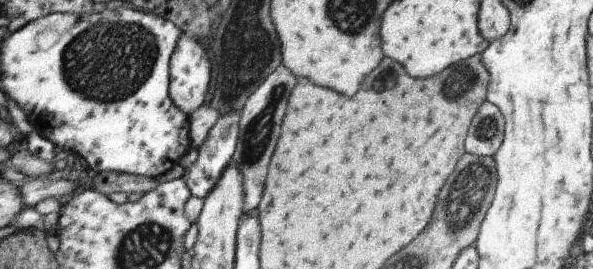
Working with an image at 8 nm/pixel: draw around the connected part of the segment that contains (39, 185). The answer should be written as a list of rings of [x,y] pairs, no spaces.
[[[42,176],[27,179],[20,183],[19,190],[27,207],[34,207],[37,203],[48,198],[59,198],[67,201],[76,193],[78,183],[67,179],[52,179]]]

